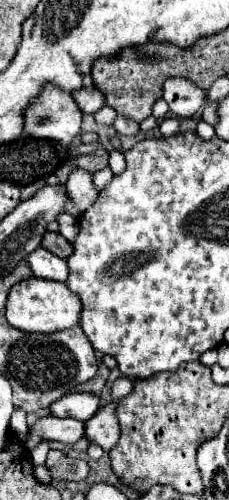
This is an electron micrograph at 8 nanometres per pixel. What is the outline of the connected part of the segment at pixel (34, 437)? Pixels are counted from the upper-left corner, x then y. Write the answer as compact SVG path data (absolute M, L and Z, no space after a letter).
M54 415L38 419L26 431L26 449L34 449L44 439L54 439L62 443L76 443L84 437L84 423L76 419L58 419Z

